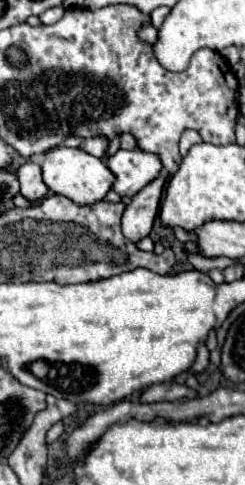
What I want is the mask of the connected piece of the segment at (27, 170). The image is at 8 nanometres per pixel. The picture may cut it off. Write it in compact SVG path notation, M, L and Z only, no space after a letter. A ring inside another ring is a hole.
M26 161L24 165L18 167L16 177L20 179L20 195L24 195L28 201L36 203L36 201L42 201L46 197L48 187L42 181L40 165L36 165L32 161Z

